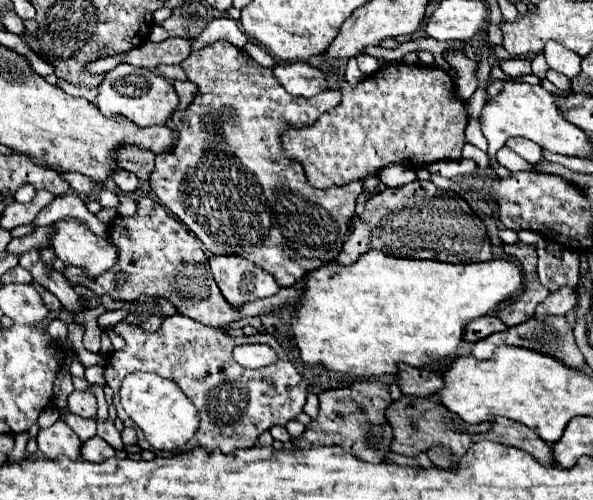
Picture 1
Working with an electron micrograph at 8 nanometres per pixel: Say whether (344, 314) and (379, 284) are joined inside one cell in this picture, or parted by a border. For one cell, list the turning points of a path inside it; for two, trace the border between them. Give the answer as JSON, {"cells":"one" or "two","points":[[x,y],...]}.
{"cells":"one","points":[[350,292]]}

